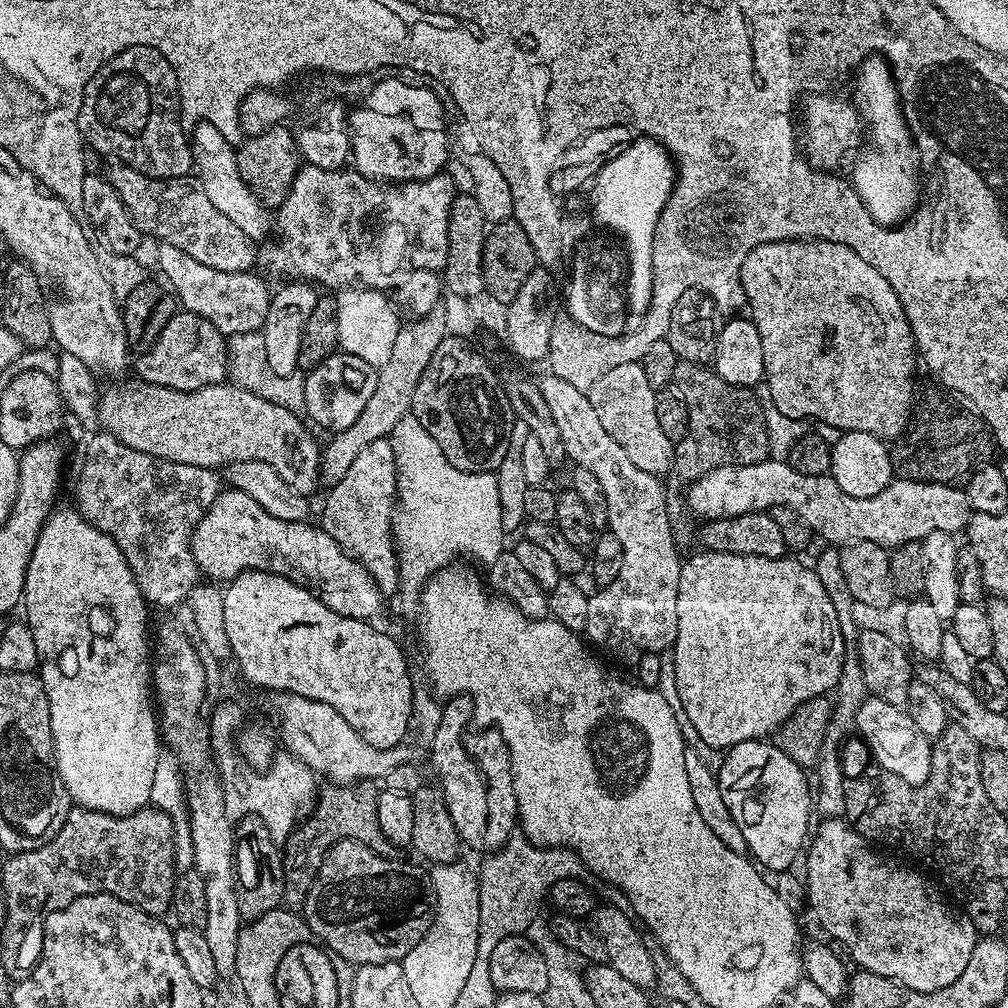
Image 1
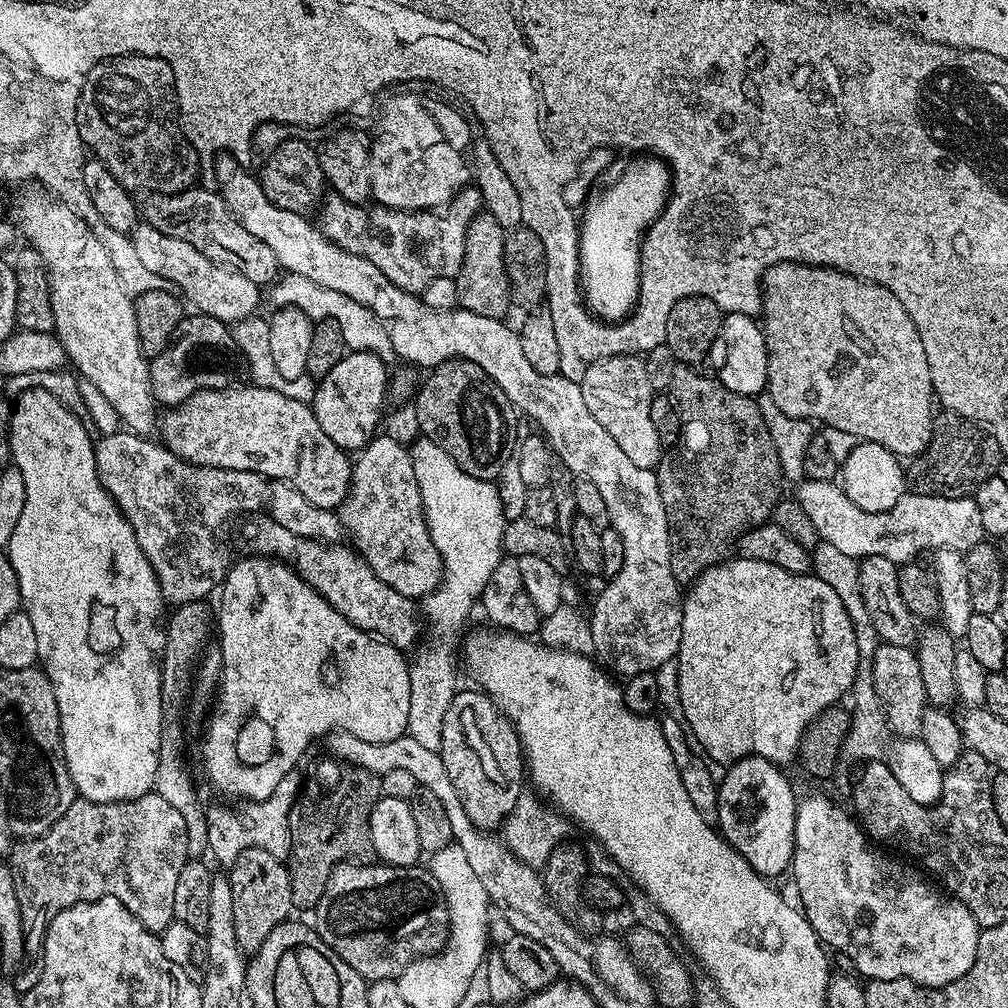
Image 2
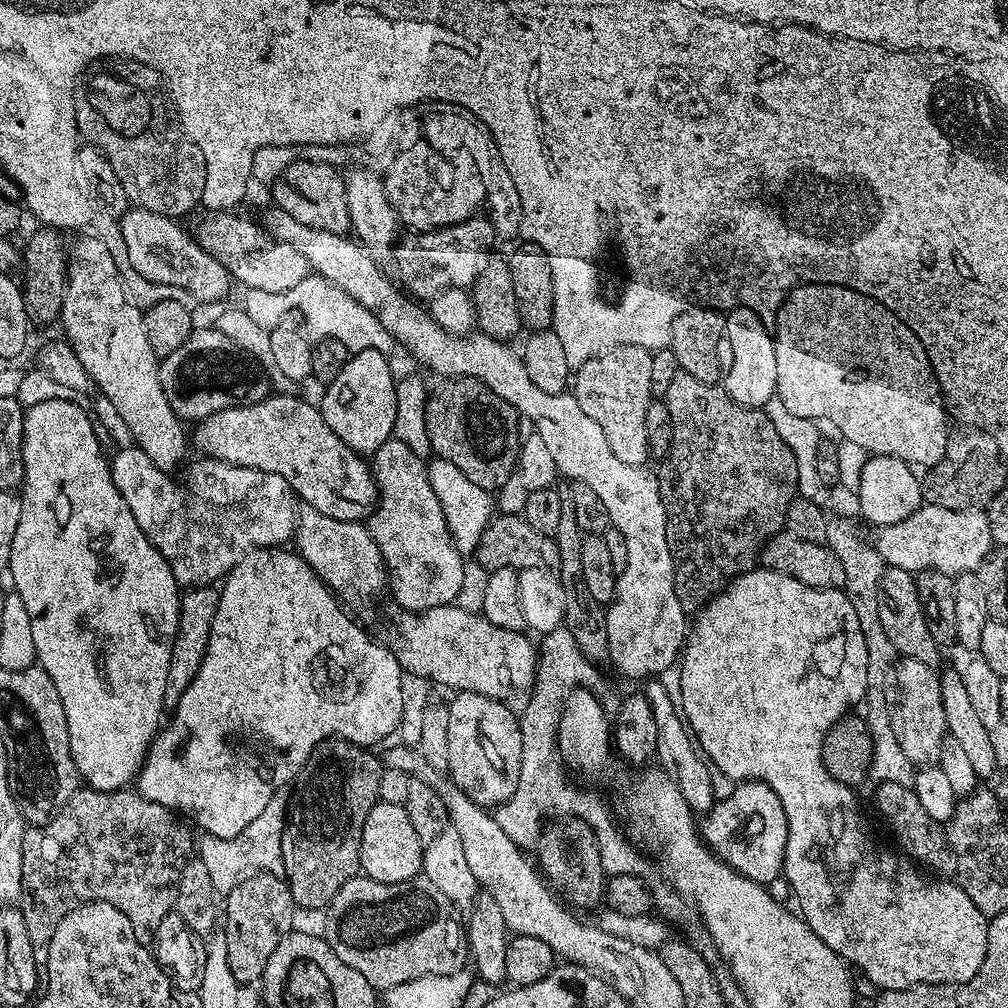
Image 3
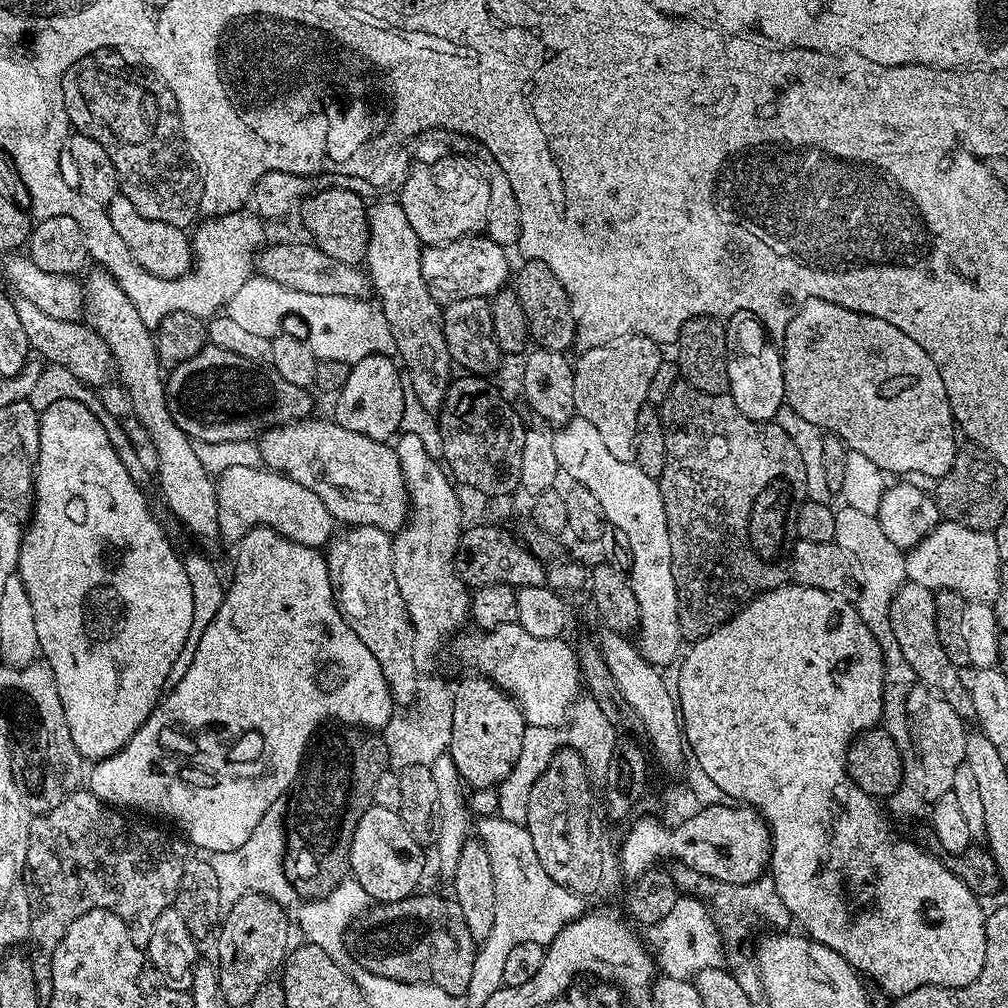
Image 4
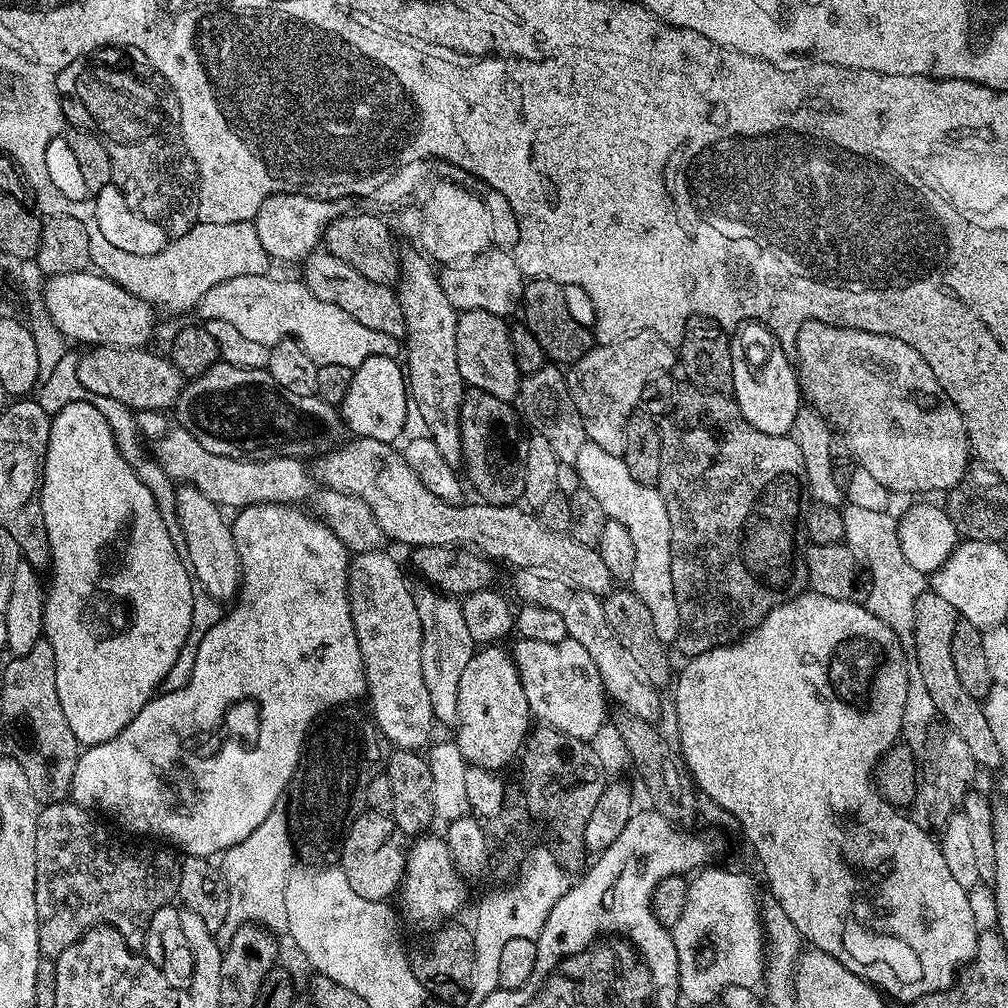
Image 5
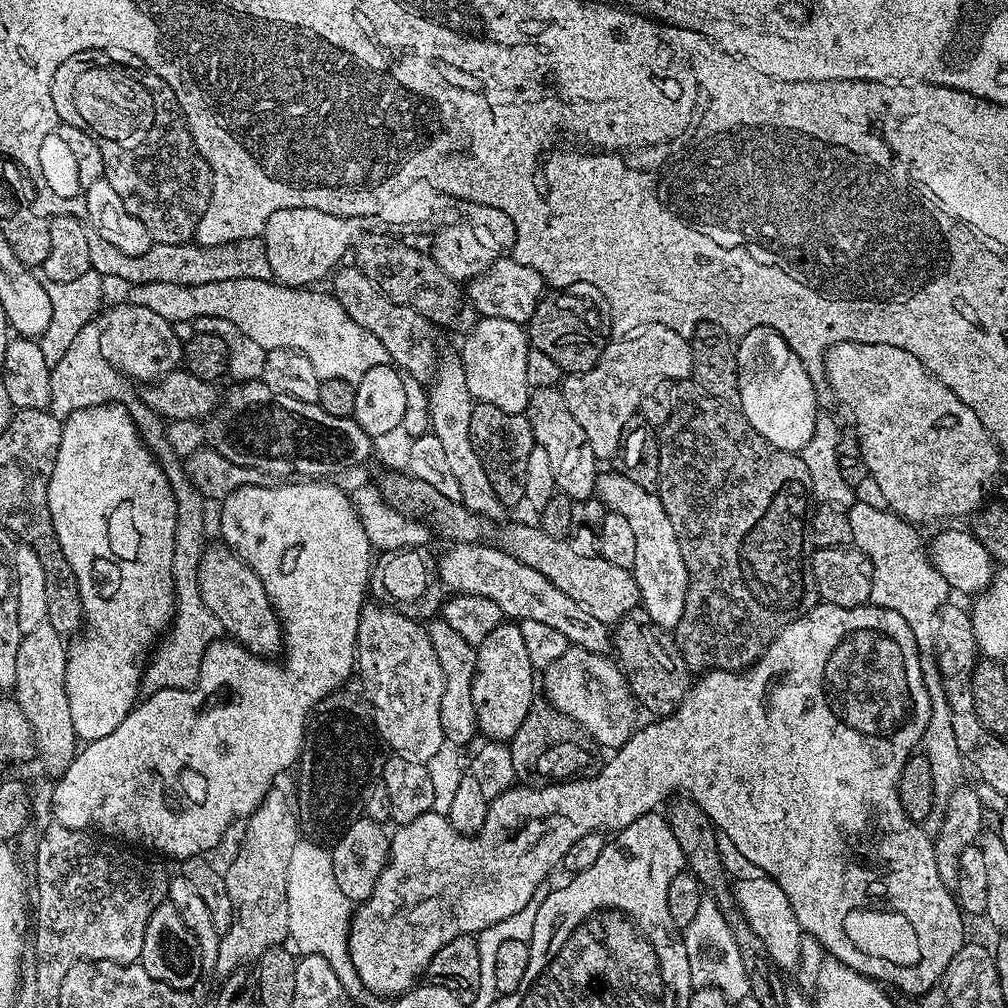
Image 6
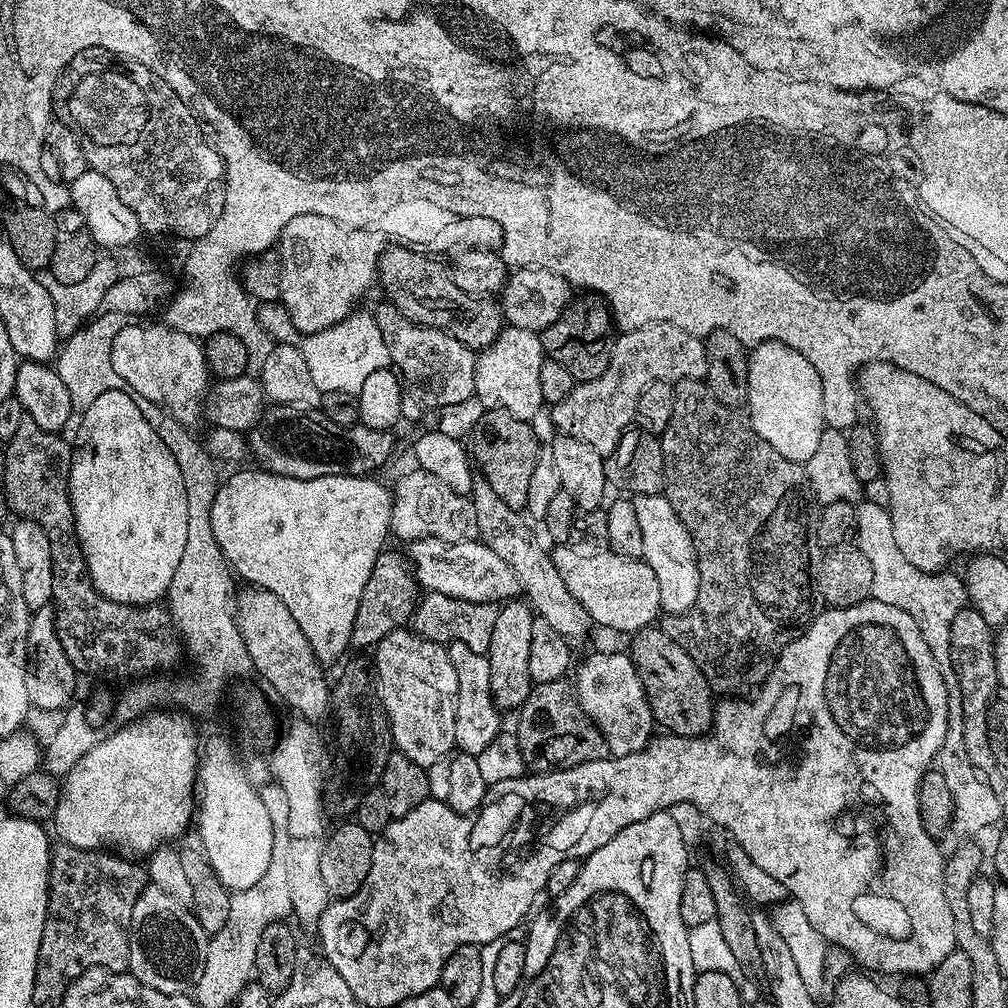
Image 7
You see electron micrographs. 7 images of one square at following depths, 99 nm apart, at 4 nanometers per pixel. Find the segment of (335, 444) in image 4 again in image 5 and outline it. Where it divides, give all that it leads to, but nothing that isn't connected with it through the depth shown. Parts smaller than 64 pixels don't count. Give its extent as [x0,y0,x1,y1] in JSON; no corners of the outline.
[310,438,614,598]

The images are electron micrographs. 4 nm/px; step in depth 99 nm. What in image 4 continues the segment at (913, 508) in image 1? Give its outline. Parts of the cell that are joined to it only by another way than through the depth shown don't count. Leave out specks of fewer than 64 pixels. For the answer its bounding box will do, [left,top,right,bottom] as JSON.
[904,520,1002,602]

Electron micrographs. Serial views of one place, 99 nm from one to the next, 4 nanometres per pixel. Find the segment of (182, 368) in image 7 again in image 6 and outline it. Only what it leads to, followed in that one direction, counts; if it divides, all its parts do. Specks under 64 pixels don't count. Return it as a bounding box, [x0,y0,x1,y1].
[100,302,184,382]

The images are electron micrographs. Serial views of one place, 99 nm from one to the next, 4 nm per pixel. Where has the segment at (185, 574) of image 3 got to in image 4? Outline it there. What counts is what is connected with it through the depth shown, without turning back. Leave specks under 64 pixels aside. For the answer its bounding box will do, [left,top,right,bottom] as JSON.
[215,466,334,548]

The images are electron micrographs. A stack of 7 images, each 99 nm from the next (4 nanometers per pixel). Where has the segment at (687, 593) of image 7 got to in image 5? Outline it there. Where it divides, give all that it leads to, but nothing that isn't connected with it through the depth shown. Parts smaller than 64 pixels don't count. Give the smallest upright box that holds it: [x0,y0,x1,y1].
[574,442,680,646]

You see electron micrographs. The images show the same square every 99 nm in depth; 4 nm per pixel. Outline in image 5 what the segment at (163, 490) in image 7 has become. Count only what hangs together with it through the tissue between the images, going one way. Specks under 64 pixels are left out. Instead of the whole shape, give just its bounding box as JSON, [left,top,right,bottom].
[38,401,197,746]

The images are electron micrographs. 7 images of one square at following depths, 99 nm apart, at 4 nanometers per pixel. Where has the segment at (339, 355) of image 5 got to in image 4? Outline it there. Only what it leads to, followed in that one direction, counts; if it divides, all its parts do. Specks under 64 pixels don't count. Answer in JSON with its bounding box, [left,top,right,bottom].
[226,274,396,365]

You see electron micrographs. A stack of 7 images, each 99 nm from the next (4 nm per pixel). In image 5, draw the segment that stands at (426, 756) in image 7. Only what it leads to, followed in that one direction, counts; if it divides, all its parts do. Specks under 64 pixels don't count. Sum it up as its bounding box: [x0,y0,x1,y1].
[348,550,433,750]

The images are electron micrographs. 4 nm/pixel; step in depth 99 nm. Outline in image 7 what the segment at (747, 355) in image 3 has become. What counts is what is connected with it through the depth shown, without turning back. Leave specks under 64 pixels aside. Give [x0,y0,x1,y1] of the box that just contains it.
[746,340,824,464]

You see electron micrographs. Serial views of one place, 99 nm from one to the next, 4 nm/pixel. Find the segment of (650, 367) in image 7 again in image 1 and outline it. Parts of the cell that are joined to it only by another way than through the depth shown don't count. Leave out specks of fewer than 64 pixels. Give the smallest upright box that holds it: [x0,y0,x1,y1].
[587,362,674,477]

